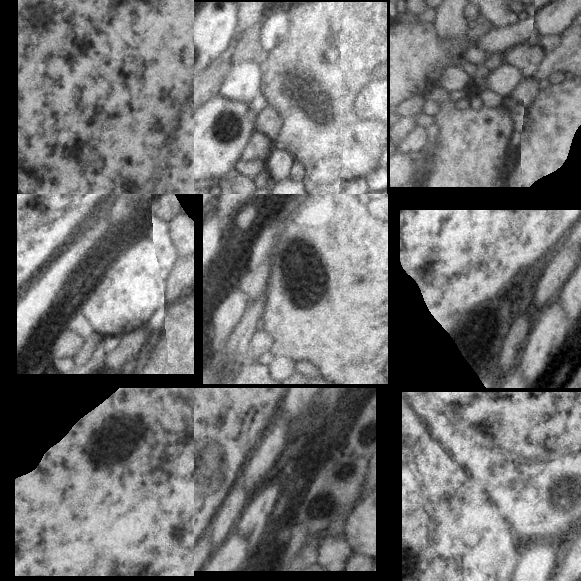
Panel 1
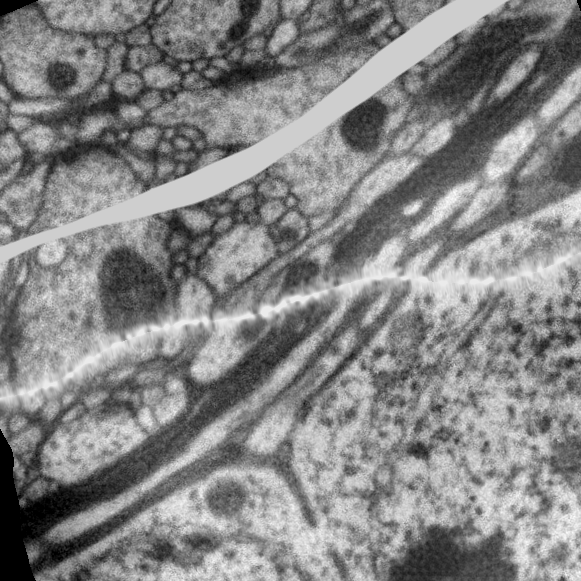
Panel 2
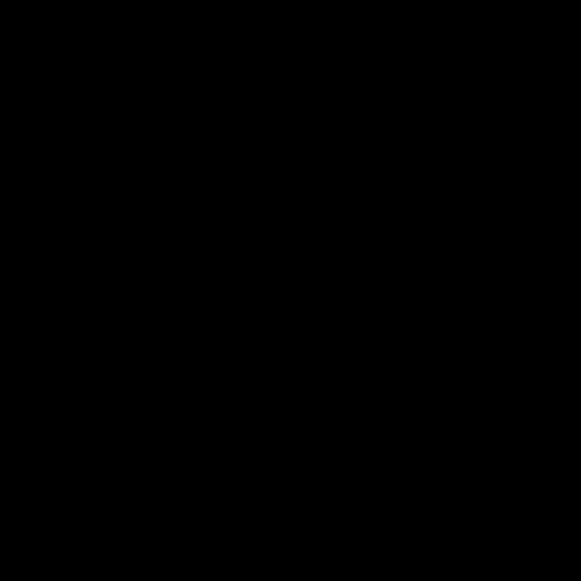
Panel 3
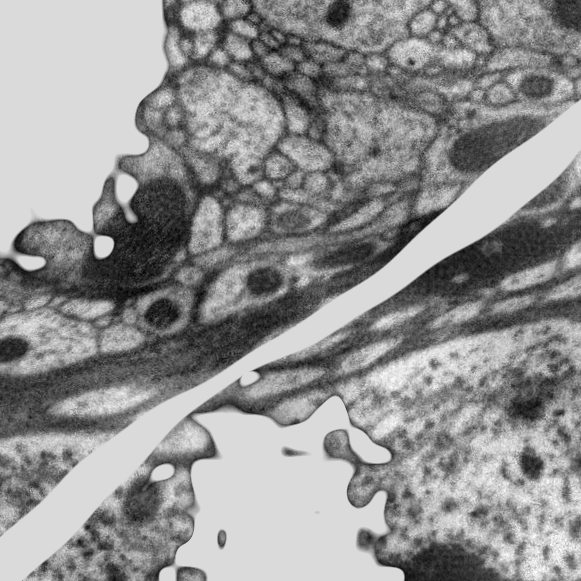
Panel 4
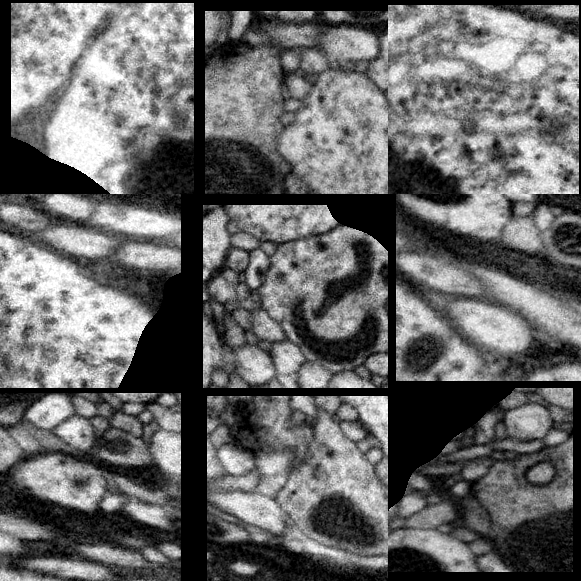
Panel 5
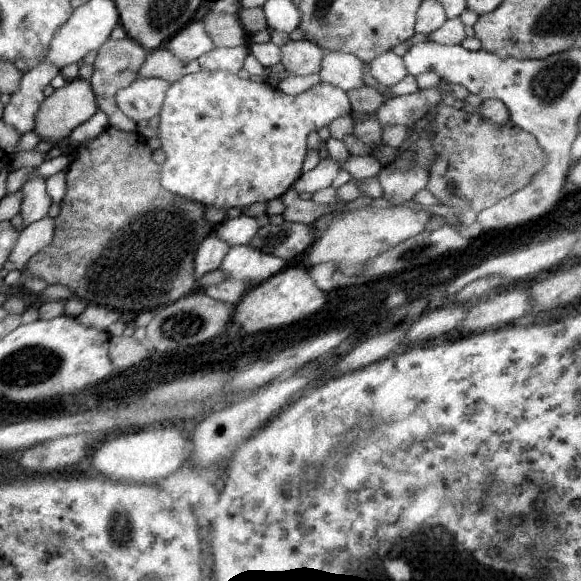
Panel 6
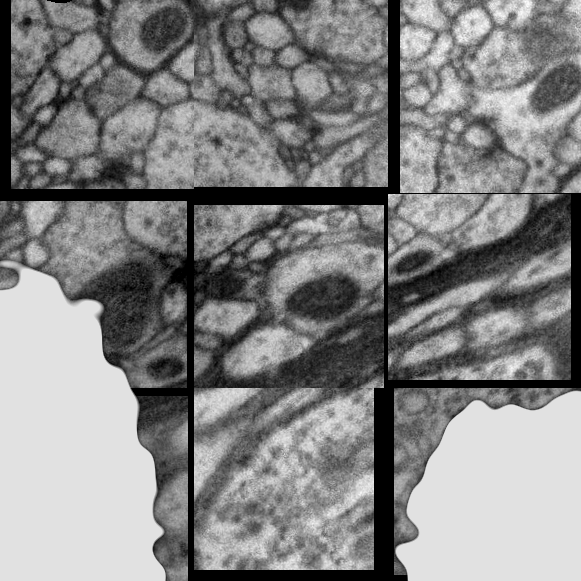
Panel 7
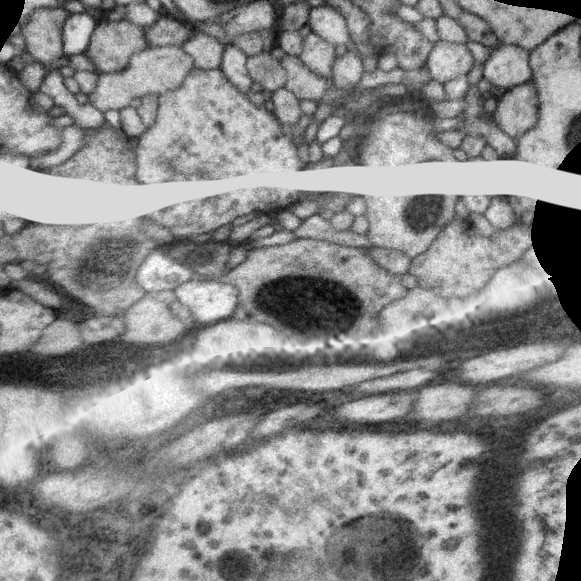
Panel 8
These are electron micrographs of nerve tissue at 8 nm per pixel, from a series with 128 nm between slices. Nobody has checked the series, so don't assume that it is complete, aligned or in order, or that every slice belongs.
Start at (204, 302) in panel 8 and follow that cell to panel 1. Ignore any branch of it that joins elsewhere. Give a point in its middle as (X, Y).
(207, 143)

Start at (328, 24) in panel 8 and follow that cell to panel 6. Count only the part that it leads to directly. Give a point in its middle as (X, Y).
(283, 15)

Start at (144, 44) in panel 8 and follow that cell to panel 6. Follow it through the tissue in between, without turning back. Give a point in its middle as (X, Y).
(76, 104)

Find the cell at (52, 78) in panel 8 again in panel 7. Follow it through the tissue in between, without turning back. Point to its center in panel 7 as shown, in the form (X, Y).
(40, 213)

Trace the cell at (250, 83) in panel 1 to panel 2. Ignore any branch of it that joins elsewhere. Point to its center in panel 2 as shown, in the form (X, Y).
(194, 297)

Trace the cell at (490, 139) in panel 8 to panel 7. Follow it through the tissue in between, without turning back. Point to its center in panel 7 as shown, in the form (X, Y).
(454, 95)

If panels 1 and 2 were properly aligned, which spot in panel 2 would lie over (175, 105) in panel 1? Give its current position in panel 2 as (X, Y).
(465, 332)

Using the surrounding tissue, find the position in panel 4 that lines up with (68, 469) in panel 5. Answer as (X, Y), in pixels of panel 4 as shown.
(258, 273)

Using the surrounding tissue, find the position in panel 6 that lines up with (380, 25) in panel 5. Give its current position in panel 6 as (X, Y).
(187, 23)

